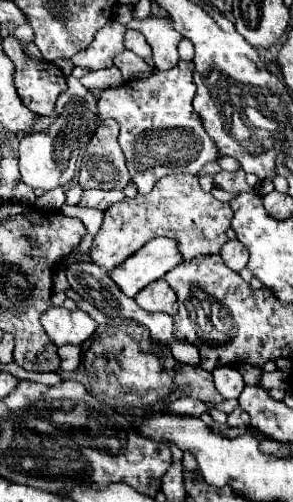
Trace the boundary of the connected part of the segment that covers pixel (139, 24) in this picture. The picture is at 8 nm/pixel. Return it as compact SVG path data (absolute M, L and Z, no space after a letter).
M149 17L145 21L131 21L127 27L141 31L153 49L153 61L157 71L169 71L179 63L177 43L183 39L167 19Z

